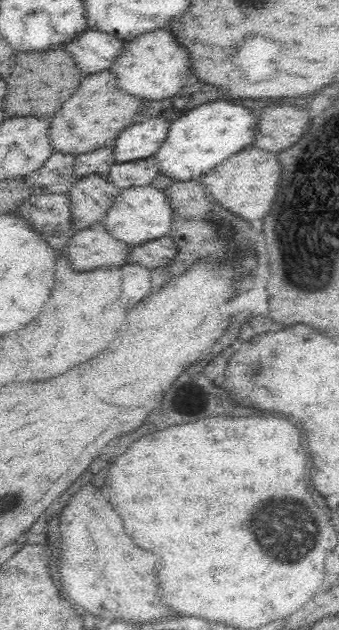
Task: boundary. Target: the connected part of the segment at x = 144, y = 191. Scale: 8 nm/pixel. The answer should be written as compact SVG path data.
M153 186L133 187L121 190L102 222L112 237L137 246L167 235L173 220L172 210L162 190Z

